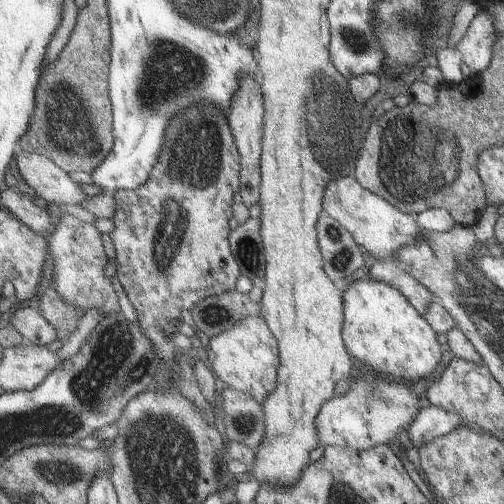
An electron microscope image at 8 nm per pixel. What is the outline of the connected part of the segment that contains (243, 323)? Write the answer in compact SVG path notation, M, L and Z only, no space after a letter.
M261 316L238 320L227 330L208 337L204 348L213 374L233 391L242 392L260 406L264 398L276 387L278 346L274 334Z

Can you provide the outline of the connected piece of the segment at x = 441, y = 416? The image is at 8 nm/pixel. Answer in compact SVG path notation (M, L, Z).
M437 407L420 409L417 416L410 422L407 430L413 445L419 448L423 443L429 442L439 435L443 436L455 427L467 425L478 433L487 433L475 424L462 419L459 414L448 413Z

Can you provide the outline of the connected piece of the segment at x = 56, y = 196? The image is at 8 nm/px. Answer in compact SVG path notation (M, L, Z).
M20 150L15 162L25 184L47 203L78 205L87 197L69 178L67 171L47 156Z

